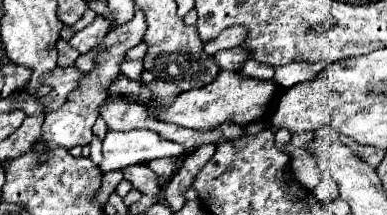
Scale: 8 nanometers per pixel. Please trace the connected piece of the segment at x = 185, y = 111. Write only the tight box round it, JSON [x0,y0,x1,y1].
[150,70,278,130]

